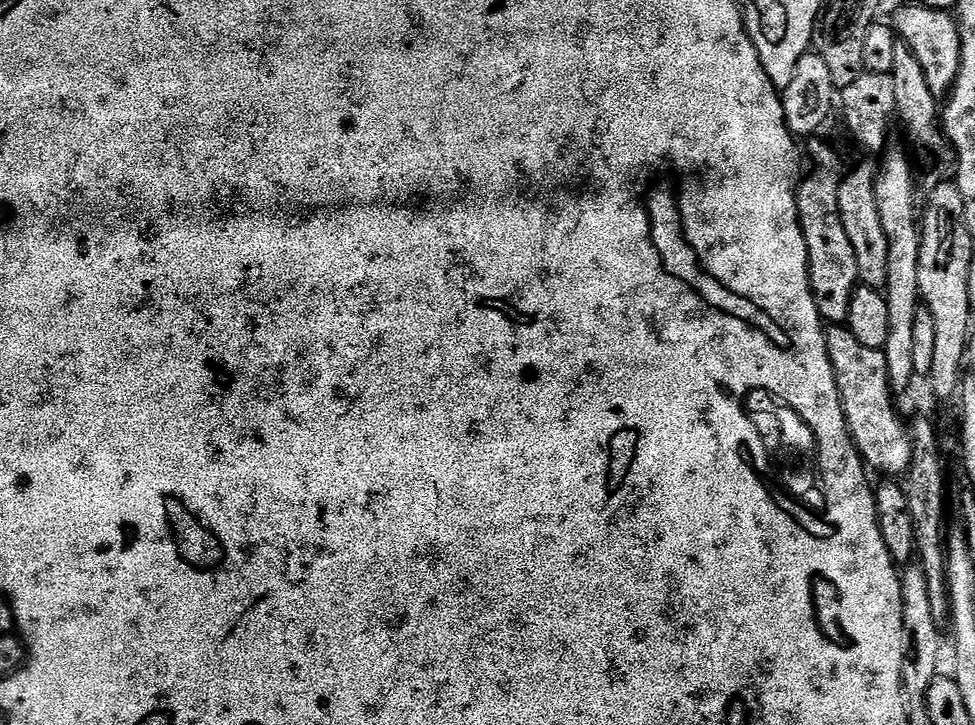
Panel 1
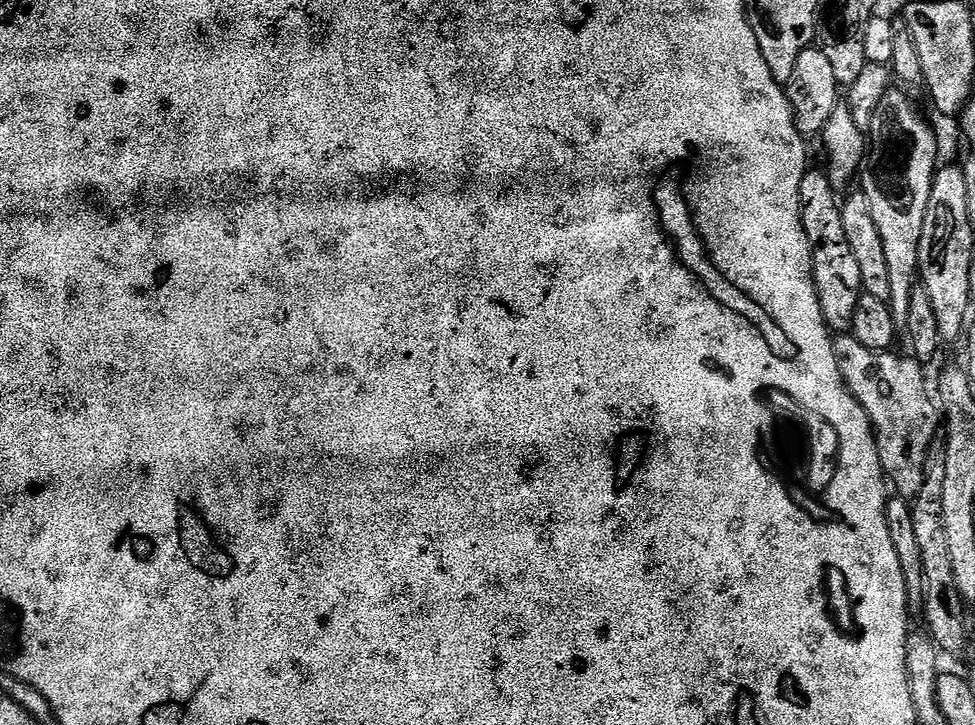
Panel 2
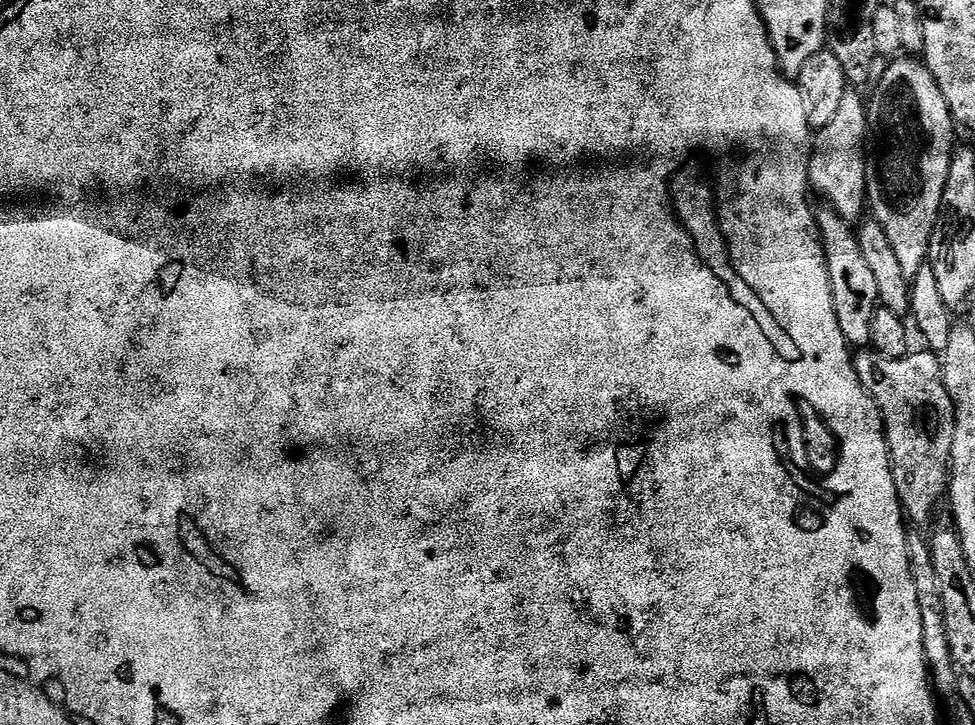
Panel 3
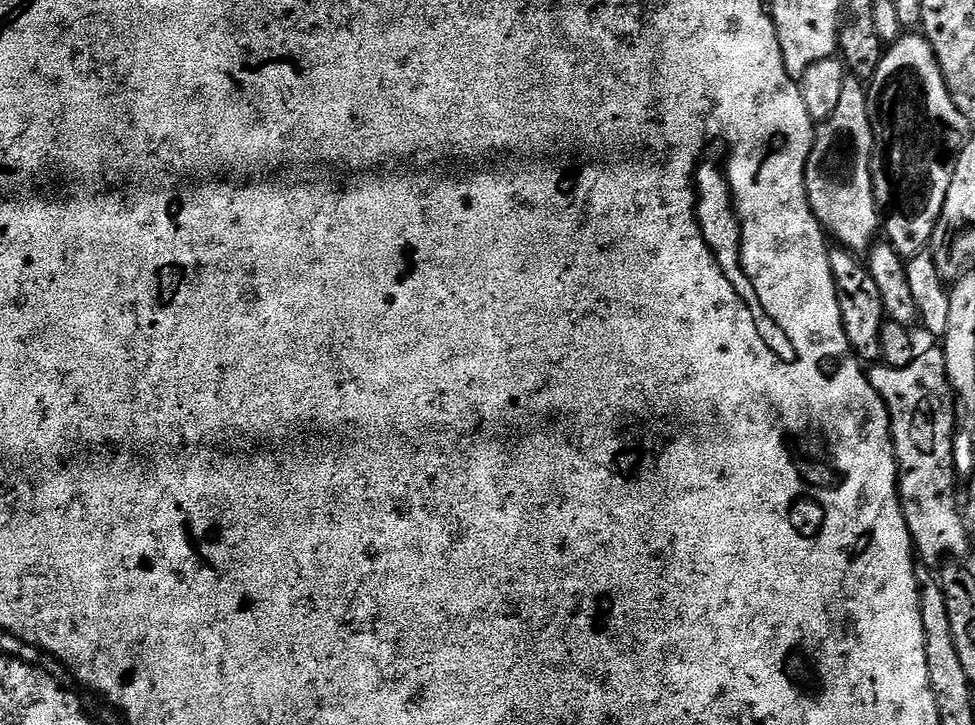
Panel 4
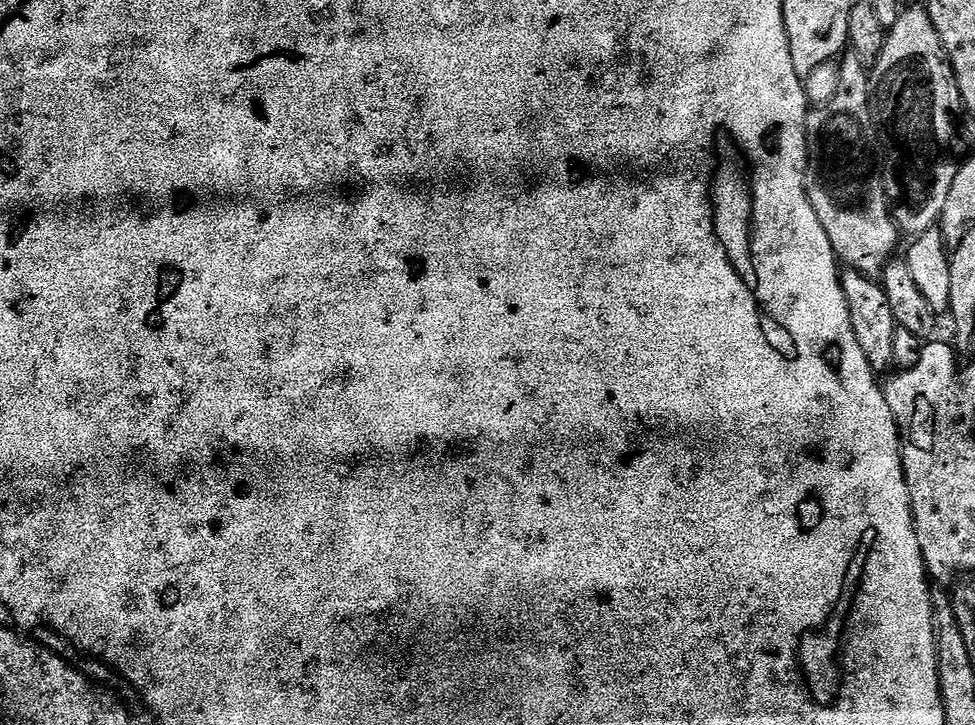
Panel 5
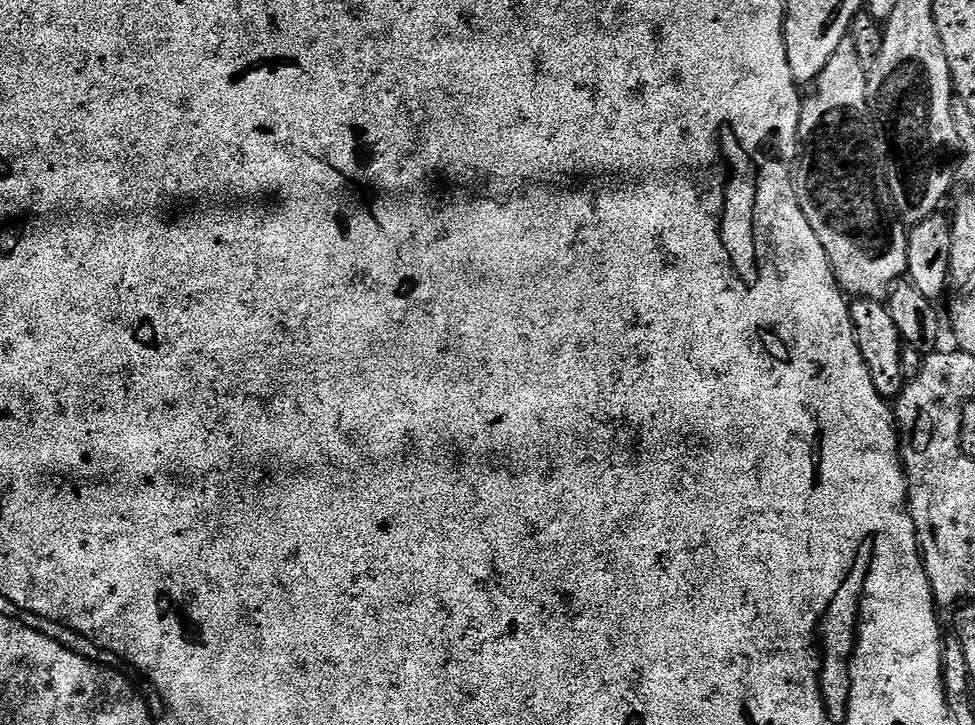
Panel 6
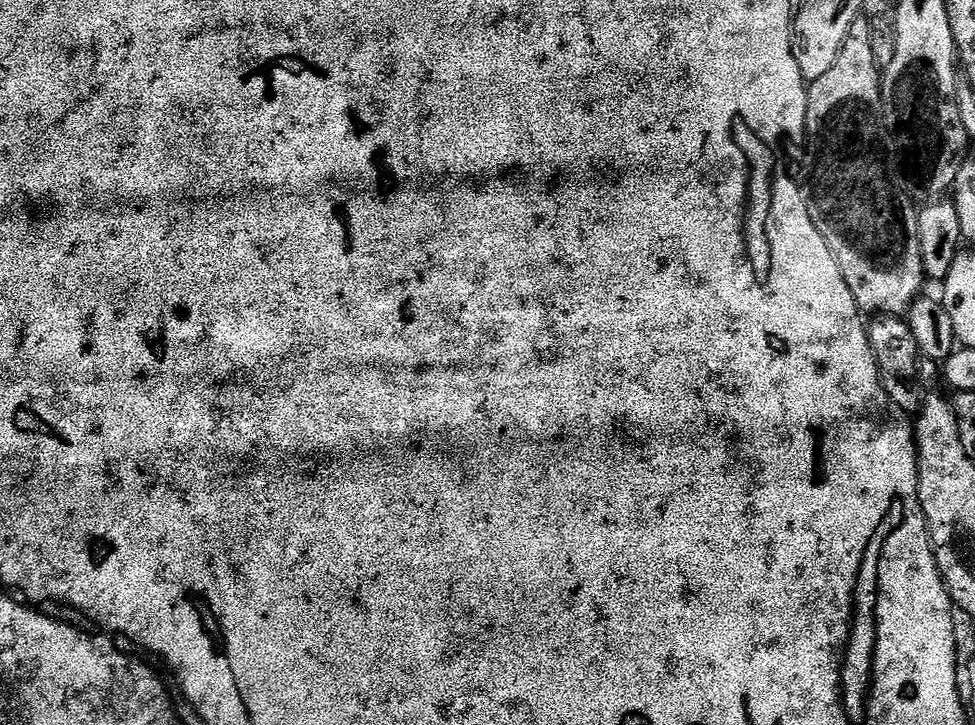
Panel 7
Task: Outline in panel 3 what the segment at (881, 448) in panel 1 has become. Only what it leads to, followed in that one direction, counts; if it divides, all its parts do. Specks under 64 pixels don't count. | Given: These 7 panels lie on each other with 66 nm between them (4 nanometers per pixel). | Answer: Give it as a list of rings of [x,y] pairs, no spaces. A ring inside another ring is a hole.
[[[872,350],[855,353],[854,365],[862,386],[868,389],[884,419],[884,436],[888,440],[890,466],[901,509],[909,521],[924,524],[932,516],[936,503],[946,496],[946,460],[940,457],[936,441],[936,408],[932,399],[938,396],[940,362],[937,353],[914,351],[899,360],[888,360]]]

